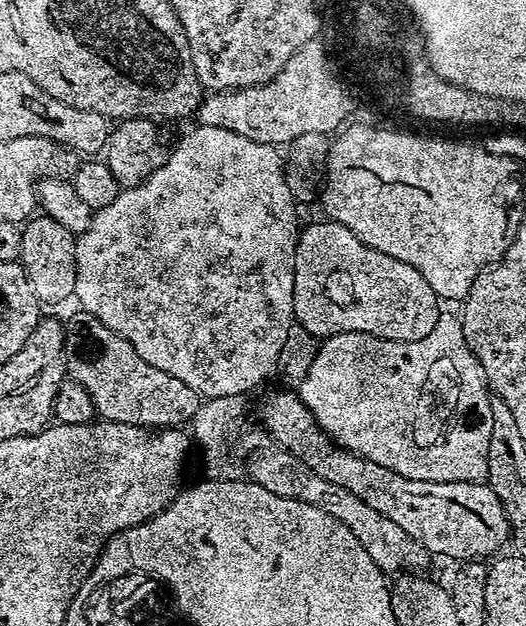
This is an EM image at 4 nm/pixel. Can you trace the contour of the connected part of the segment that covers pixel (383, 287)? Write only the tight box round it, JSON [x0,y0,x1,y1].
[293,219,441,342]

